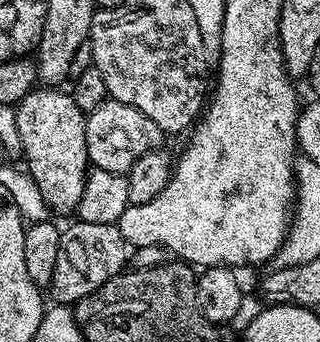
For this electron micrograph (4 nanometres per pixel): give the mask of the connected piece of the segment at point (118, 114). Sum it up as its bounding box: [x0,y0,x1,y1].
[85,100,165,174]

